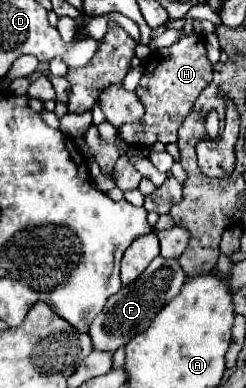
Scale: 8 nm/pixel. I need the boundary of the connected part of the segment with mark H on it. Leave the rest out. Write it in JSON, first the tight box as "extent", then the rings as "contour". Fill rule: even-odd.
{"extent":[120,30,212,148],"contour":[[[180,30],[180,38],[176,44],[162,48],[154,52],[144,68],[144,76],[136,88],[138,98],[142,100],[146,112],[138,122],[124,124],[120,128],[122,138],[136,146],[136,148],[148,148],[156,142],[170,144],[178,138],[178,128],[186,114],[190,114],[190,106],[194,106],[194,100],[198,94],[212,82],[212,62],[206,56],[206,46],[202,34],[190,30]]]}

